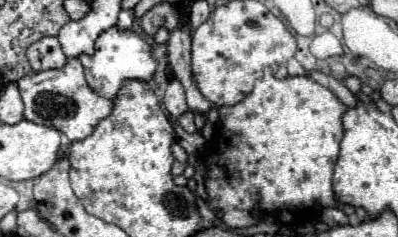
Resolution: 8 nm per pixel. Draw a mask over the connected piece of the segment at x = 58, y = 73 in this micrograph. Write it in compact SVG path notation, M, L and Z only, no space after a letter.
M70 58L64 68L34 72L18 80L18 88L24 102L24 118L36 124L52 126L64 132L70 140L82 140L90 136L96 124L106 118L112 110L112 100L98 96L84 78L84 68L80 60Z

